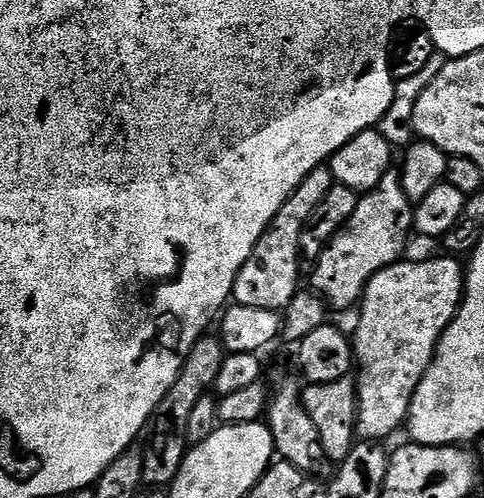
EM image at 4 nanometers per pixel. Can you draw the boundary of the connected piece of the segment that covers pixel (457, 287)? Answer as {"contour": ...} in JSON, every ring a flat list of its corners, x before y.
{"contour":[[441,254,435,260,409,260,403,258,397,264,382,268,368,282,366,291,362,293,360,301,360,309,362,313,358,316,358,329,352,332,352,343,354,346,354,358,356,361,356,383,358,386,358,427,357,435,366,442,382,442,385,436,390,436,398,427,407,423,410,414,410,403,416,394,416,386,420,386,420,382,424,378,424,374,428,370,428,366,434,360,434,349,438,346,438,340,442,336,442,331,454,321,454,316,458,313,458,307,462,305,462,297,466,286,466,274,464,264,461,259,455,258,450,254]]}

